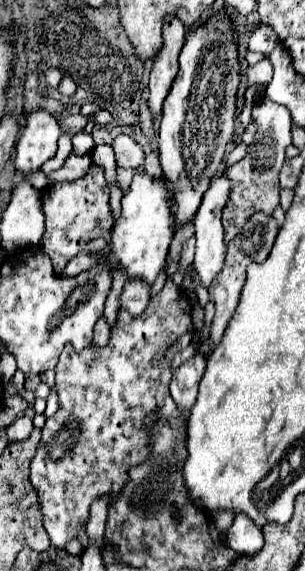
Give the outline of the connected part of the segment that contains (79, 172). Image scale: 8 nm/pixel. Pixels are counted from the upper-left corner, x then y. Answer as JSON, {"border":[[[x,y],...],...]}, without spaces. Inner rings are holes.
{"border":[[[70,153],[70,157],[66,159],[66,163],[60,169],[52,171],[48,175],[48,179],[50,181],[74,181],[74,179],[86,175],[86,171],[90,169],[90,165],[92,165],[92,157],[90,155],[82,155],[80,157],[80,155]]]}

